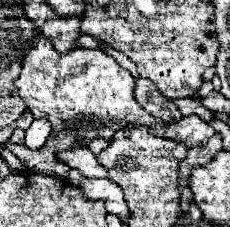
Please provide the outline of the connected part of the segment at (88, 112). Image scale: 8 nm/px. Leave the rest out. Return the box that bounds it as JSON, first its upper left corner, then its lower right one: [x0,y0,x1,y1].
[16,36,214,160]

